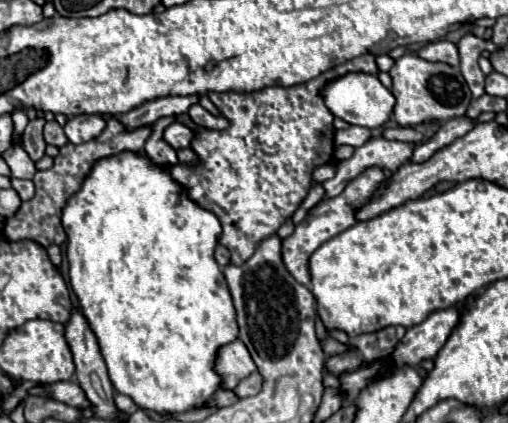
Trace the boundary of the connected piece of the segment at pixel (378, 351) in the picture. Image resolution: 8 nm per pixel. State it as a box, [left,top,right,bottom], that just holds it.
[327,326,406,362]

